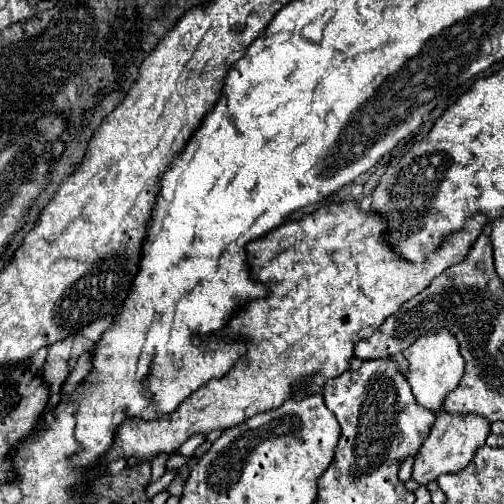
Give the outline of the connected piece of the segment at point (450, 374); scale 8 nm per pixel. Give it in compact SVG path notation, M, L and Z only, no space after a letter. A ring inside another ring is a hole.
M445 328L433 330L425 336L419 336L409 348L405 348L403 356L409 360L407 380L413 388L417 402L423 404L425 408L437 412L443 406L443 398L447 396L447 392L451 392L459 384L459 380L463 376L463 368L465 368L465 360L459 352L459 342L457 342L455 334L447 332Z

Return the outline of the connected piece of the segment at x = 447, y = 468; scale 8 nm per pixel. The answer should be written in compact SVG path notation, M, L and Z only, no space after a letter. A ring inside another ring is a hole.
M447 412L439 414L431 428L431 434L423 442L419 454L415 456L415 466L413 466L411 478L415 482L419 482L421 486L427 486L429 482L435 482L441 474L451 474L451 472L463 470L471 462L477 448L481 448L485 444L485 438L489 436L489 432L491 432L489 422L481 420L481 416L451 416Z

